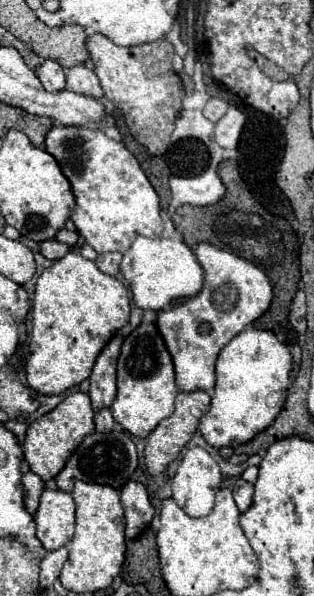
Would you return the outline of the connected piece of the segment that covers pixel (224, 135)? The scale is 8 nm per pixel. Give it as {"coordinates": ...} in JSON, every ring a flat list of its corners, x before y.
{"coordinates":[[230,107,228,113,216,123,216,131,214,131,216,143,224,149,236,149,244,121,246,121,244,113,238,107]]}

